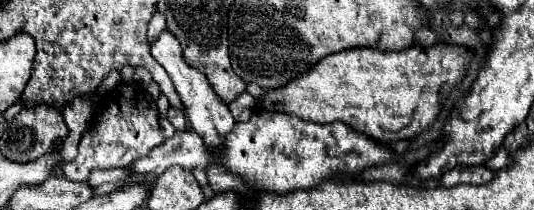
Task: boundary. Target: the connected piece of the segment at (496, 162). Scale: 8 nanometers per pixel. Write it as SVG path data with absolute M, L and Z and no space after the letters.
M499 147L483 165L491 171L499 171L503 165L507 165L507 157L509 157L509 151L505 147Z

